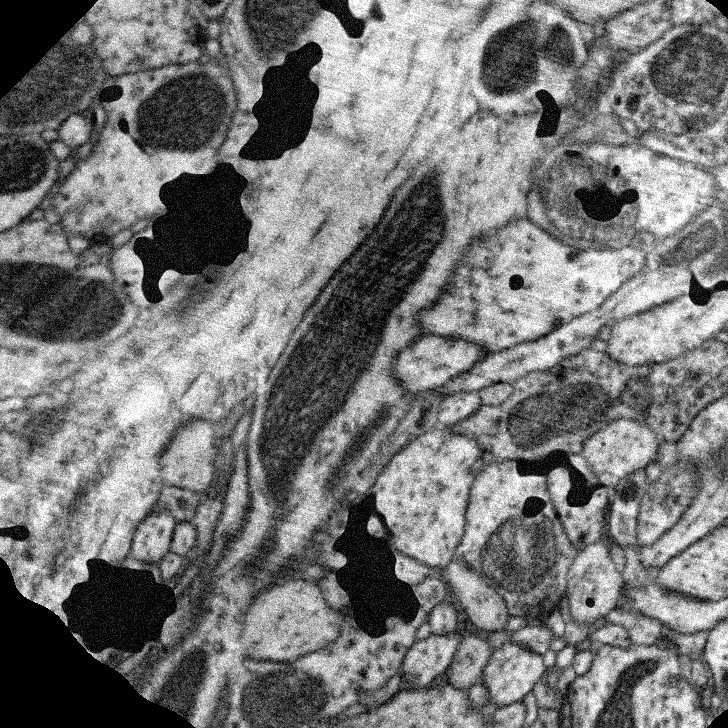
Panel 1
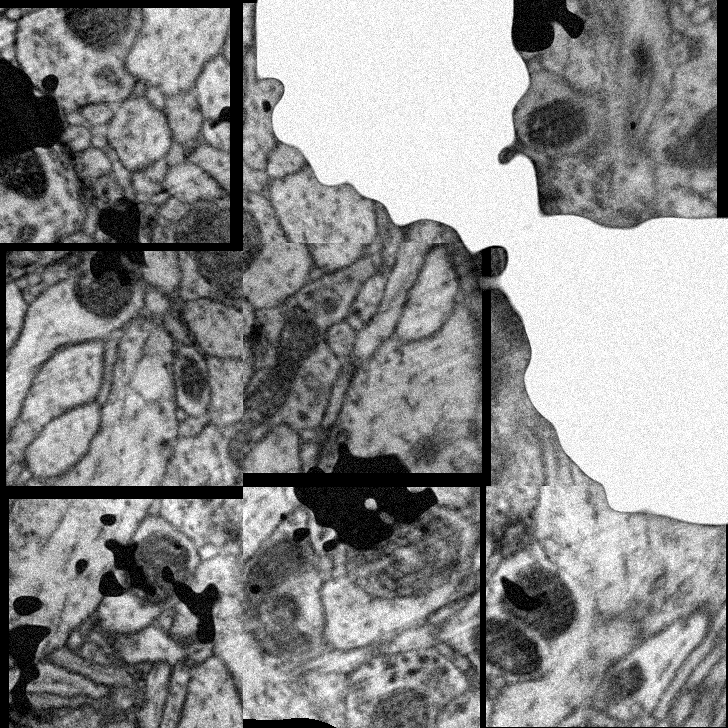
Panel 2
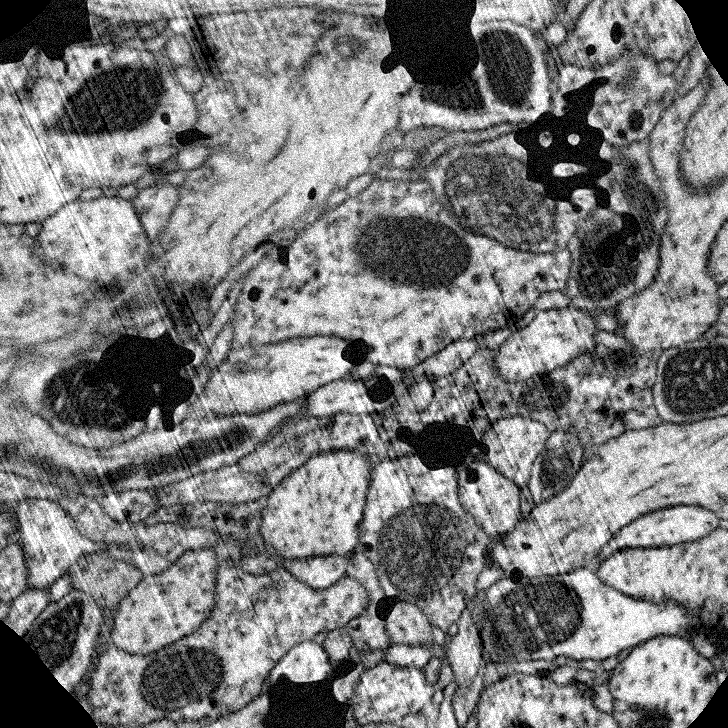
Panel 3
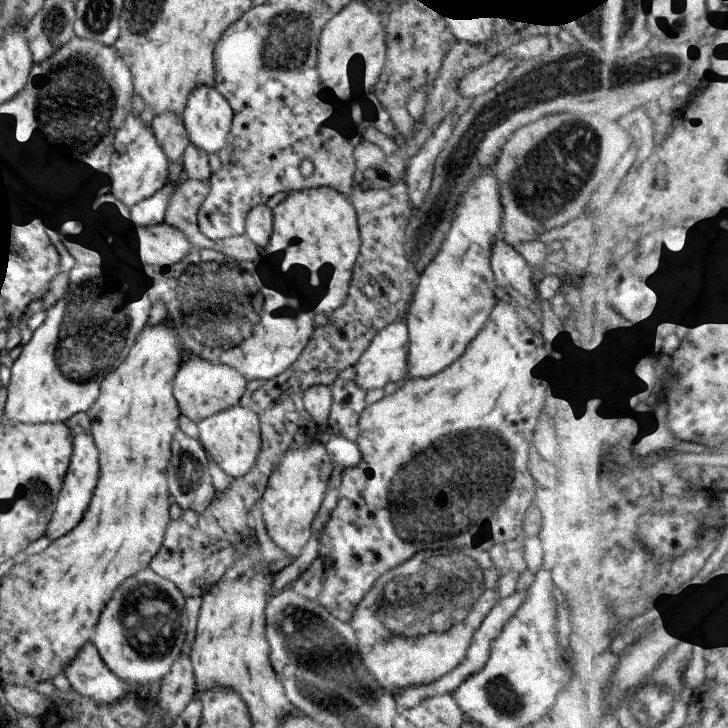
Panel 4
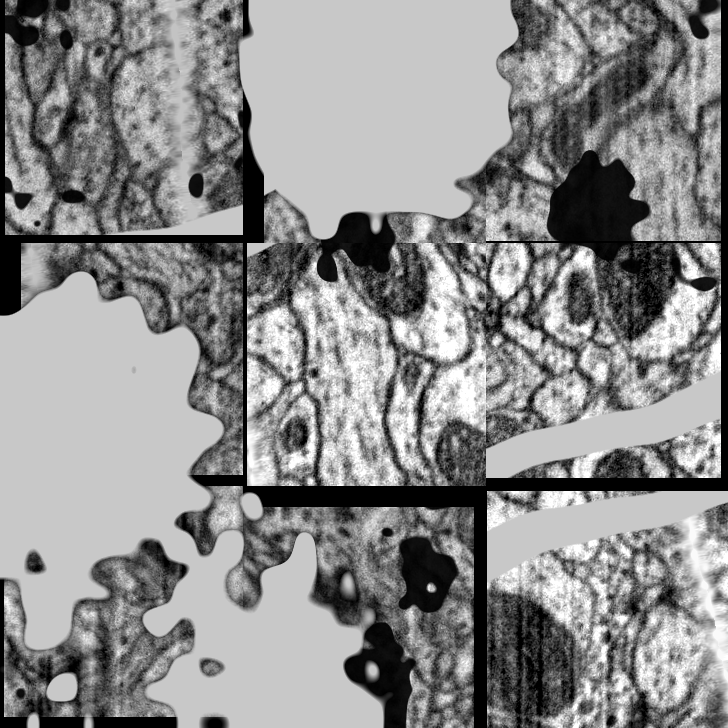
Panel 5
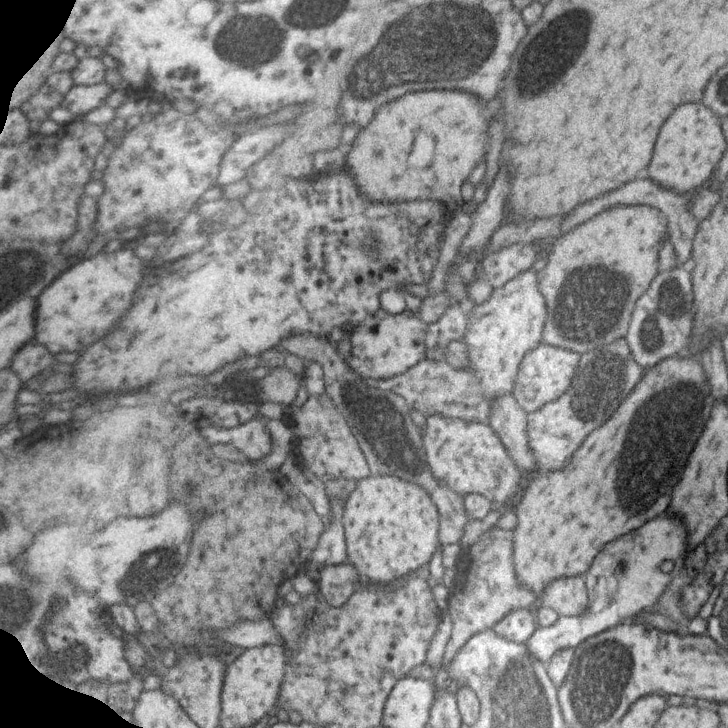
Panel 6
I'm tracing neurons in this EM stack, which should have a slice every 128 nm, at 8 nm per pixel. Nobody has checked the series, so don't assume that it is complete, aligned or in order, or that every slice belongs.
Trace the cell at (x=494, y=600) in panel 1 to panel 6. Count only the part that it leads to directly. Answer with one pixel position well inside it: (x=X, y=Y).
(x=568, y=596)

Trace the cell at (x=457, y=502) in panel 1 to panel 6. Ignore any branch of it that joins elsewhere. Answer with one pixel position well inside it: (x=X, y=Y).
(x=391, y=525)

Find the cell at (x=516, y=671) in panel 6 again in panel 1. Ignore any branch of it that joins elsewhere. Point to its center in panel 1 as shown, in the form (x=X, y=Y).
(x=511, y=671)

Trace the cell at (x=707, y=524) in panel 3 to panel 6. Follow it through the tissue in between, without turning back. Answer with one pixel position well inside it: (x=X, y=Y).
(x=699, y=497)

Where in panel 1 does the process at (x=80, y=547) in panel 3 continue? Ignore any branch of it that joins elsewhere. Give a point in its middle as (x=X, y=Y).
(x=152, y=541)

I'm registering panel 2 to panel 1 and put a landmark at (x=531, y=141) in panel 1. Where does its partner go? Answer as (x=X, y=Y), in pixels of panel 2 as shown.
(x=474, y=570)

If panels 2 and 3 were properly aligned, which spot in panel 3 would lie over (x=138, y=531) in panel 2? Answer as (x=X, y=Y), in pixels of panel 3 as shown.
(x=690, y=418)

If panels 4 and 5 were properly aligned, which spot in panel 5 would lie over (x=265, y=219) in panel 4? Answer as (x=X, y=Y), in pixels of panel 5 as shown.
(x=215, y=118)

